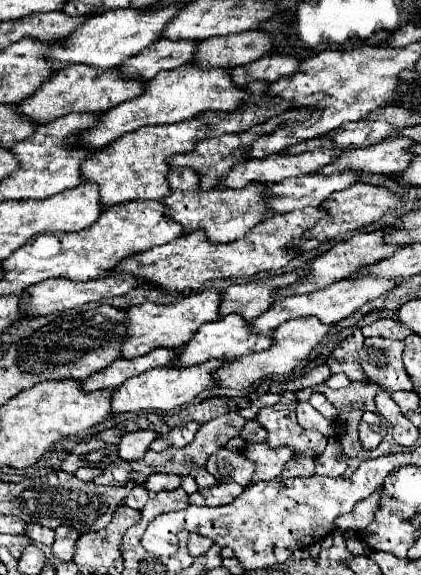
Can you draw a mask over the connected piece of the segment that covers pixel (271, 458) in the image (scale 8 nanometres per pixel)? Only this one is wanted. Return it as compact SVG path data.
M246 444L246 448L242 450L252 462L256 462L256 472L252 482L260 482L260 480L274 480L282 474L284 464L292 458L290 448L276 448L272 450L266 444Z

